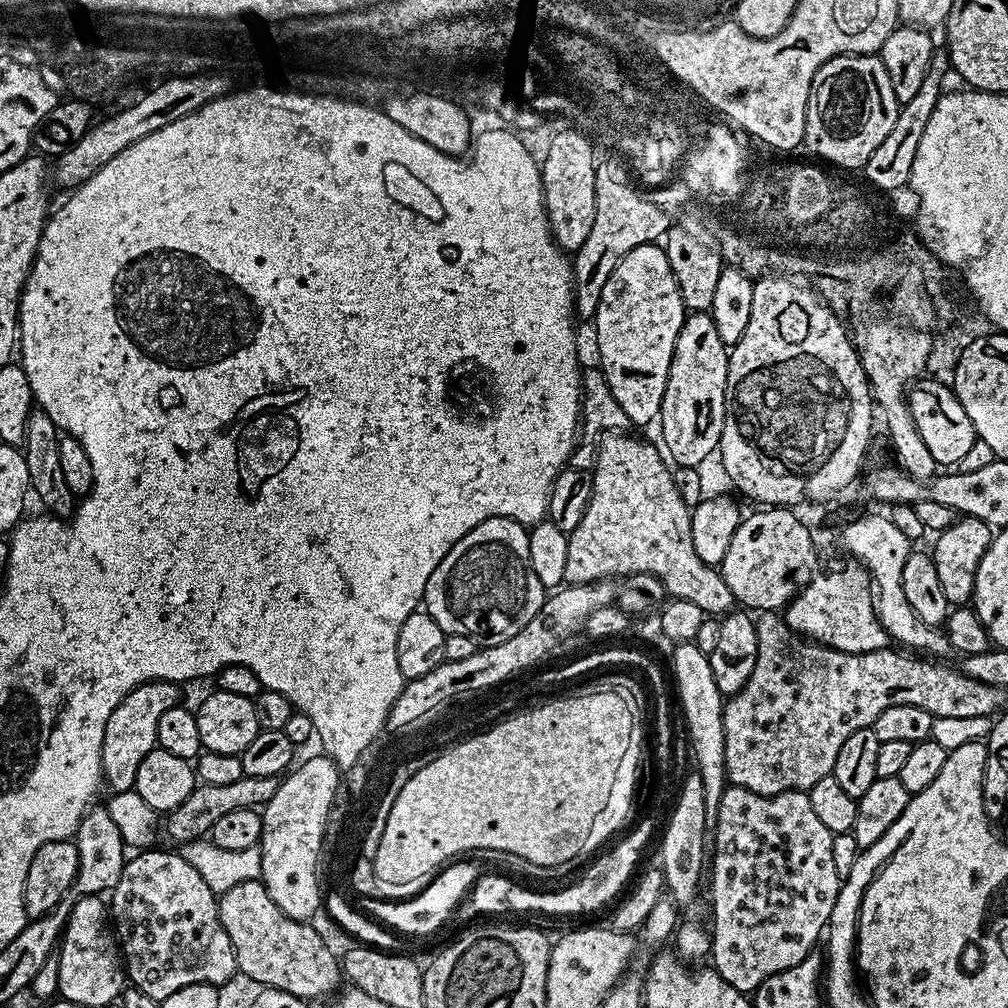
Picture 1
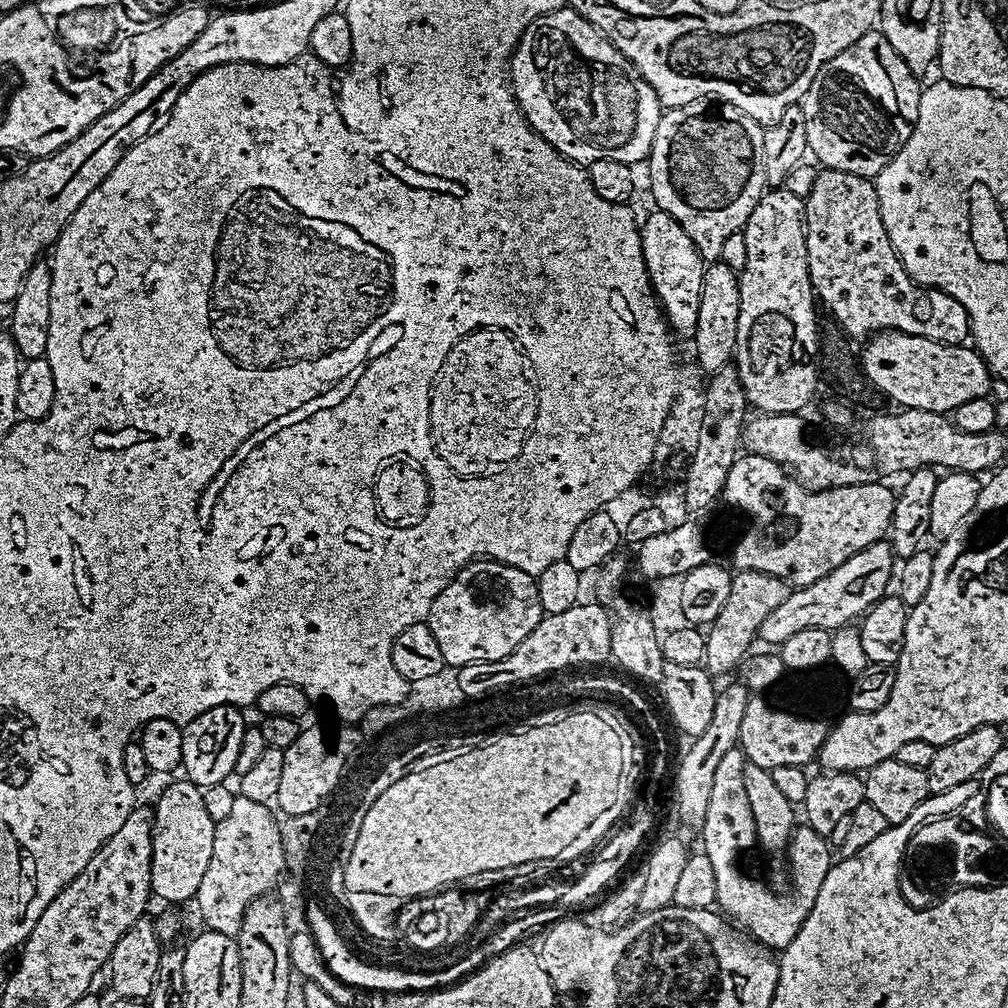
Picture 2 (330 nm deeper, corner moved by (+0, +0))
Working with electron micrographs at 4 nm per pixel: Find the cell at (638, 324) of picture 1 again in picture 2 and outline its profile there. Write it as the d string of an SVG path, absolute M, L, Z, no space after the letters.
M652 210L645 220L643 217L640 224L640 241L642 258L648 271L648 282L664 309L664 319L667 320L669 329L677 337L680 335L682 339L691 341L696 334L698 302L702 294L706 261L698 254L694 242L690 242L690 234L686 234L686 230L682 230L682 226L678 226L678 222L670 218L670 214L659 210Z

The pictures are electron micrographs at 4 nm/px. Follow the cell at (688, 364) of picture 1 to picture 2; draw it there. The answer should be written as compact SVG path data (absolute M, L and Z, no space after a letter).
M712 262L705 267L702 278L702 294L698 302L698 322L696 323L695 363L713 374L720 368L731 365L736 351L738 334L738 310L740 309L740 282L737 273L723 262Z

